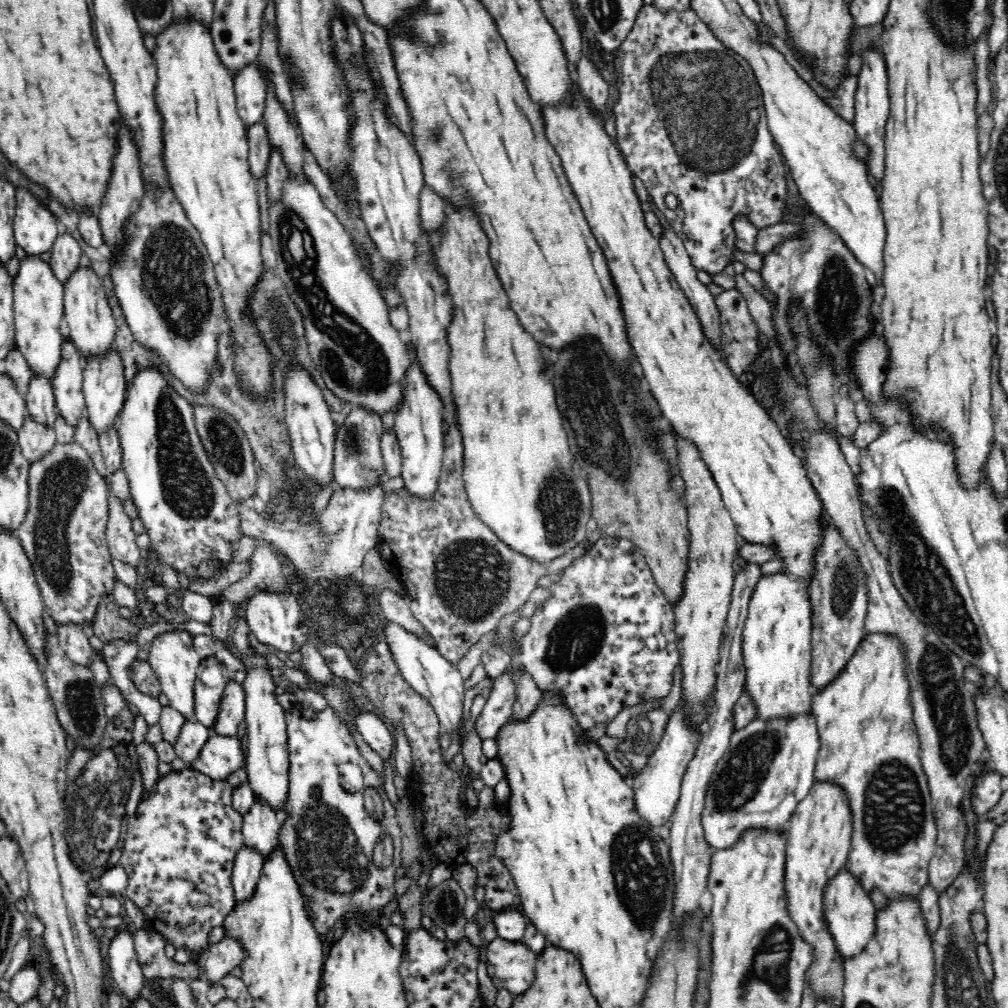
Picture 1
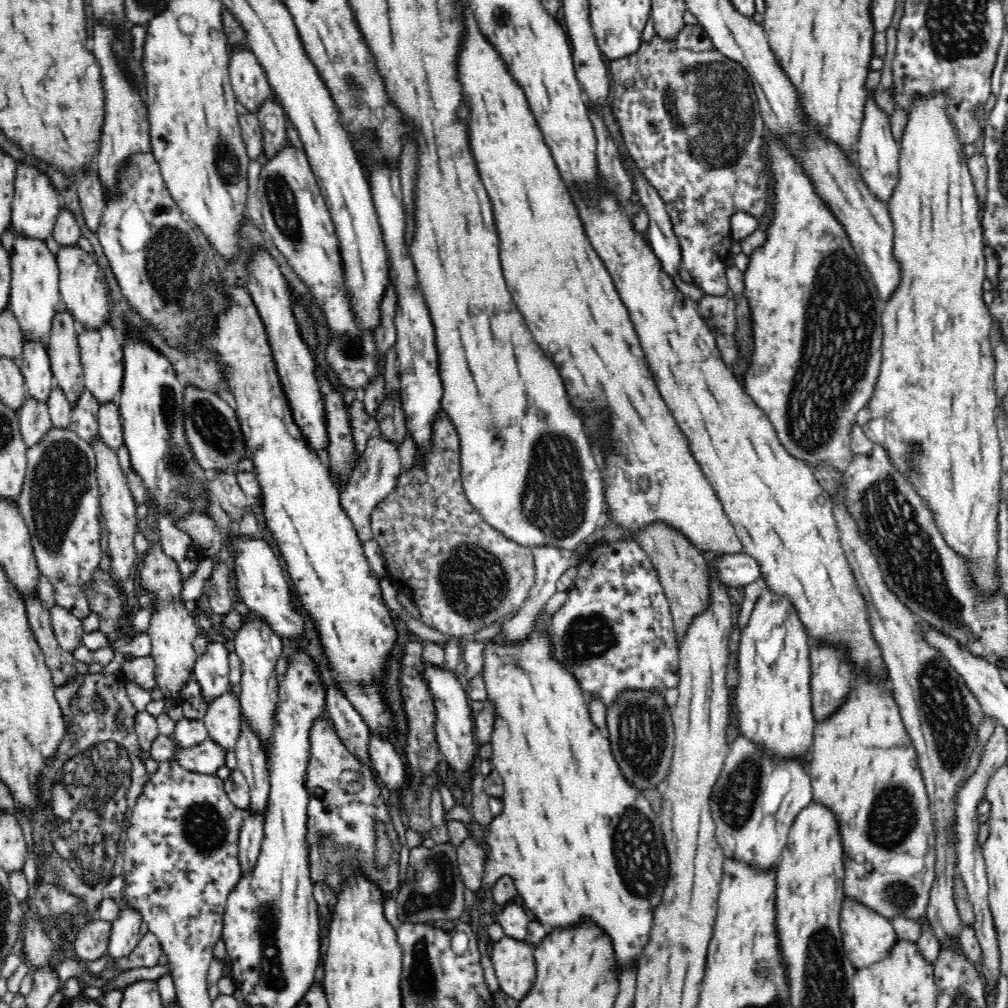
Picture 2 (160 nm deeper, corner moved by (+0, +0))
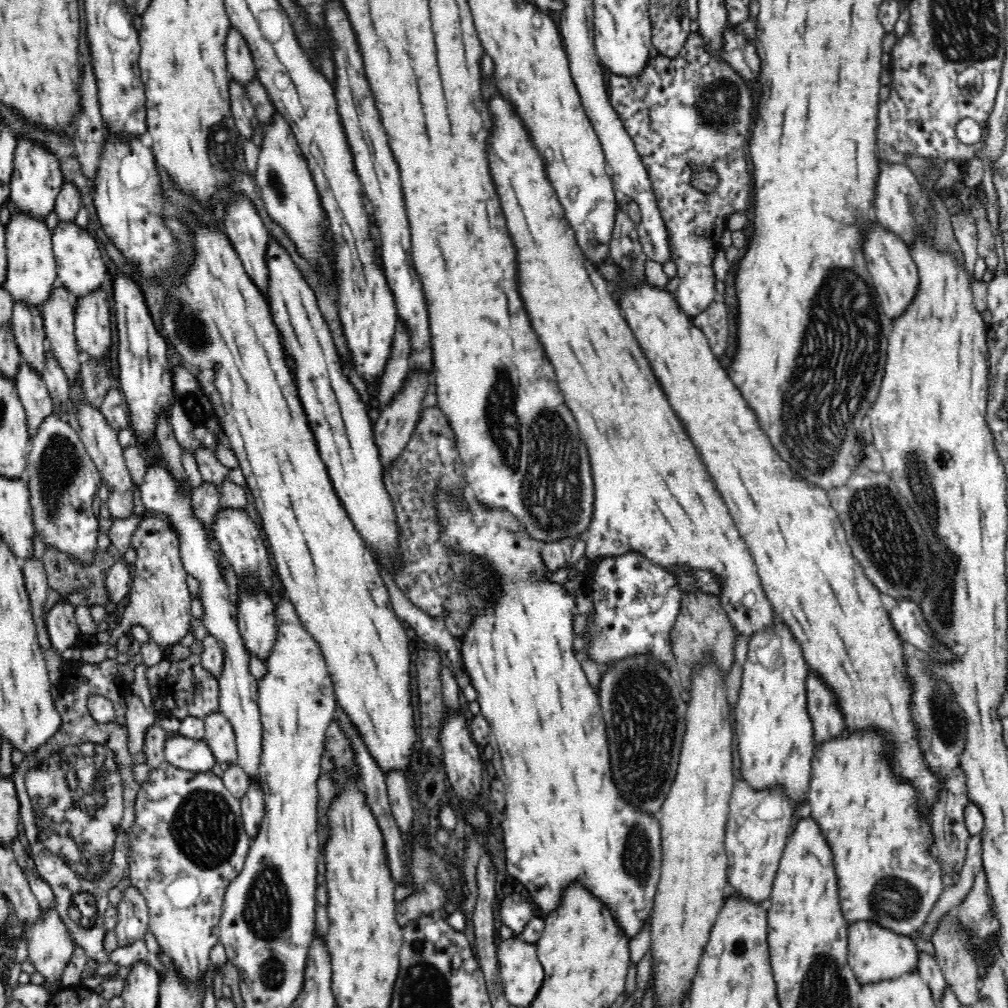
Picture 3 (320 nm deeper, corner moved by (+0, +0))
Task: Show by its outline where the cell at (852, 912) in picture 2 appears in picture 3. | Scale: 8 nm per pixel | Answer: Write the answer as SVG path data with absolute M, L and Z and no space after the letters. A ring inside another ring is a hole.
M856 920L848 923L848 963L860 984L868 981L894 977L916 969L918 952L912 937L893 932L872 920Z

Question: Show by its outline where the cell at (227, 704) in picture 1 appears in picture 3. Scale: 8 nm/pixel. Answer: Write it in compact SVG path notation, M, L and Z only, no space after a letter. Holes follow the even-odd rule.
M218 710L208 713L203 718L205 724L204 740L216 757L217 763L235 764L235 732L228 717Z

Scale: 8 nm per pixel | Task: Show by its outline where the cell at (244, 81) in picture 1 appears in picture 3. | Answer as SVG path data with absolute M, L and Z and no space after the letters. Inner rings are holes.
M233 27L226 38L225 57L231 78L244 89L248 88L248 84L256 80L258 72L245 39Z

